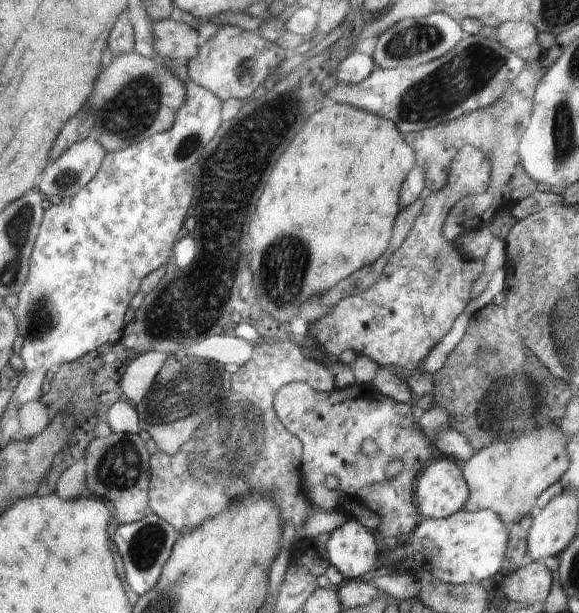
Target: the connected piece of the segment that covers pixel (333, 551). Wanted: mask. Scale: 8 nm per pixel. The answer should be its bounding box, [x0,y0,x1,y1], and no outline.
[326,515,377,580]

